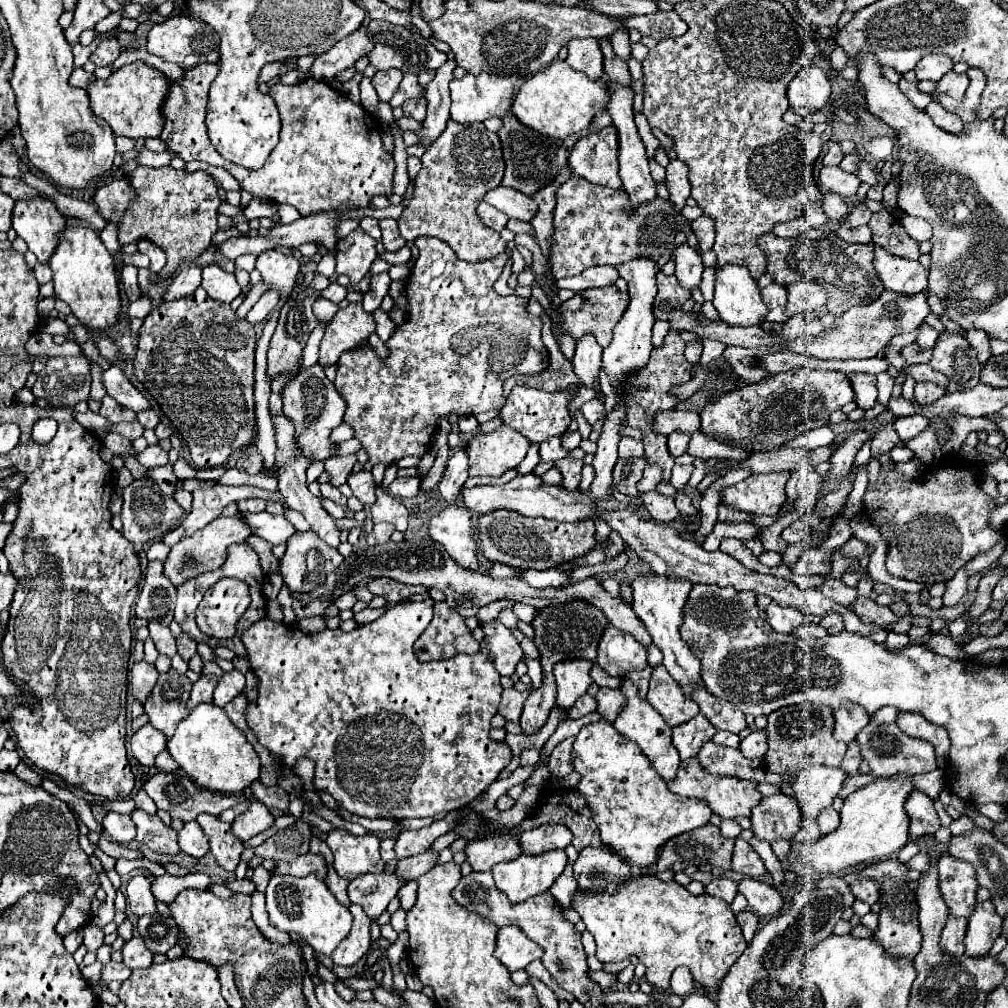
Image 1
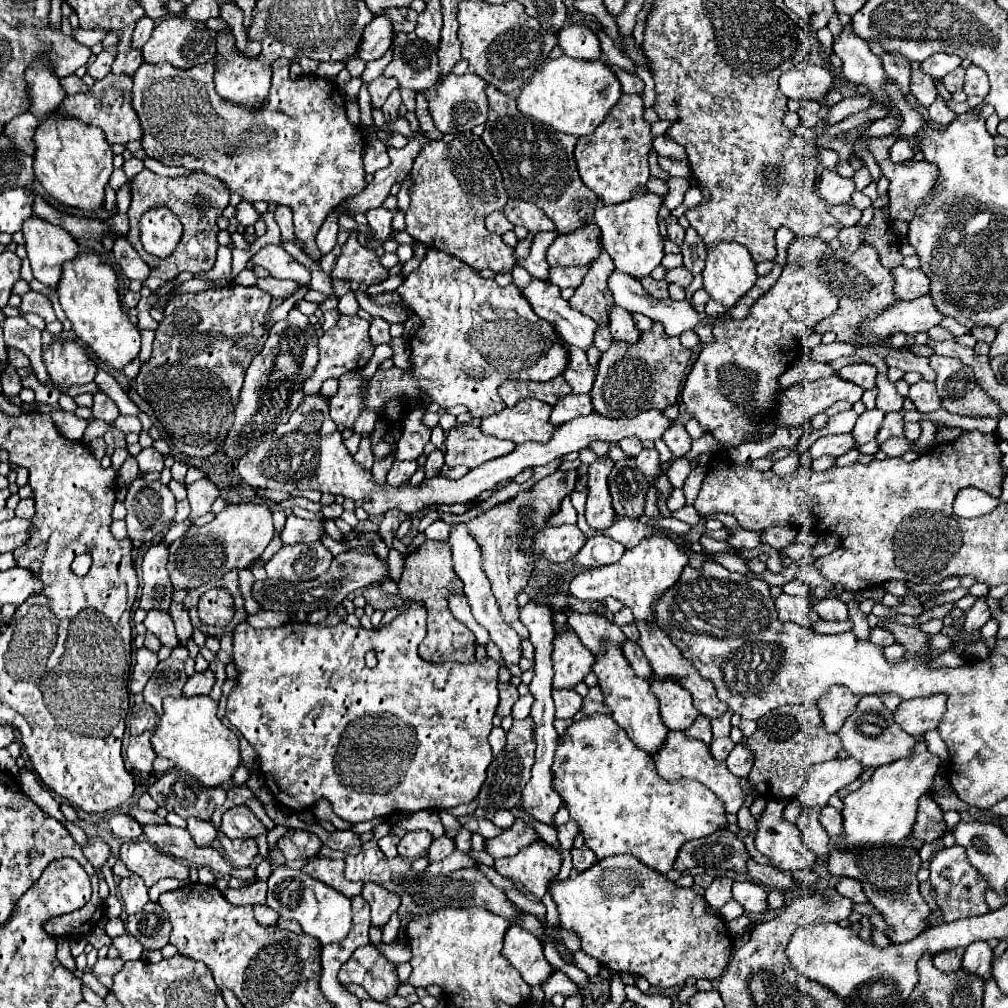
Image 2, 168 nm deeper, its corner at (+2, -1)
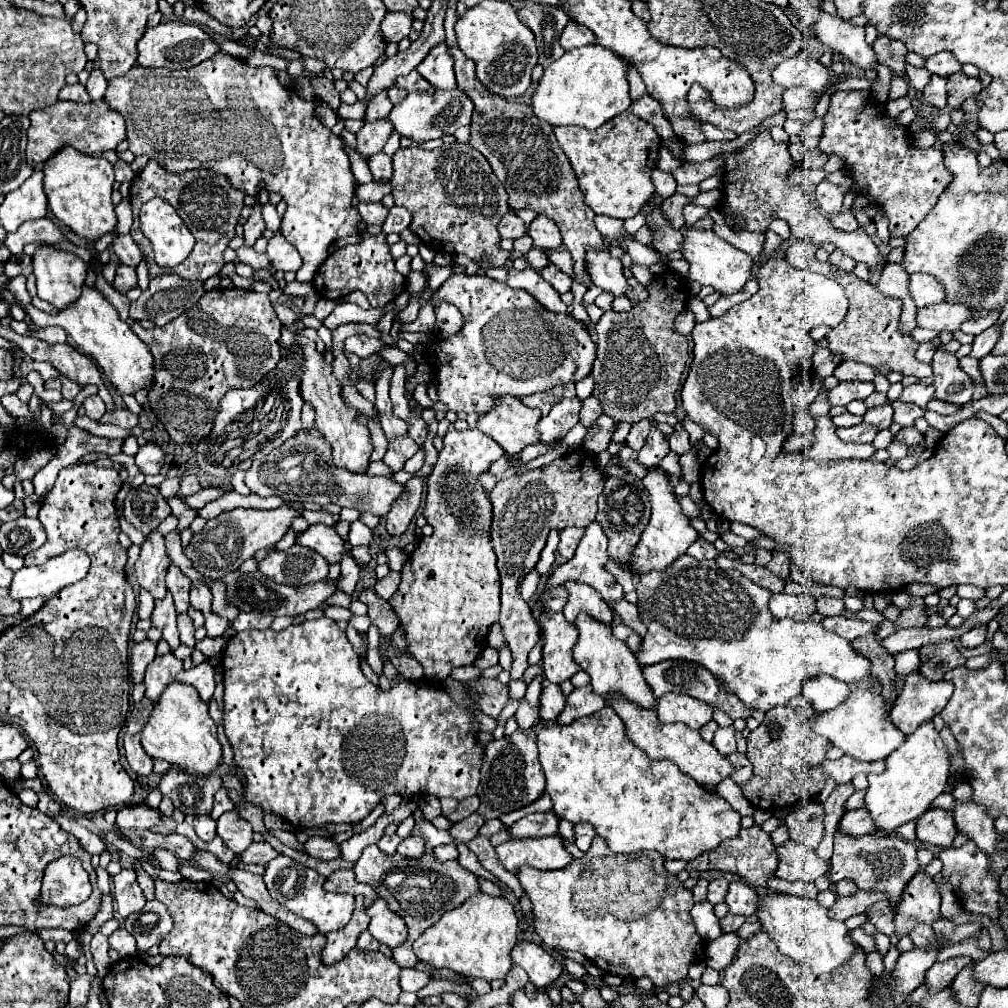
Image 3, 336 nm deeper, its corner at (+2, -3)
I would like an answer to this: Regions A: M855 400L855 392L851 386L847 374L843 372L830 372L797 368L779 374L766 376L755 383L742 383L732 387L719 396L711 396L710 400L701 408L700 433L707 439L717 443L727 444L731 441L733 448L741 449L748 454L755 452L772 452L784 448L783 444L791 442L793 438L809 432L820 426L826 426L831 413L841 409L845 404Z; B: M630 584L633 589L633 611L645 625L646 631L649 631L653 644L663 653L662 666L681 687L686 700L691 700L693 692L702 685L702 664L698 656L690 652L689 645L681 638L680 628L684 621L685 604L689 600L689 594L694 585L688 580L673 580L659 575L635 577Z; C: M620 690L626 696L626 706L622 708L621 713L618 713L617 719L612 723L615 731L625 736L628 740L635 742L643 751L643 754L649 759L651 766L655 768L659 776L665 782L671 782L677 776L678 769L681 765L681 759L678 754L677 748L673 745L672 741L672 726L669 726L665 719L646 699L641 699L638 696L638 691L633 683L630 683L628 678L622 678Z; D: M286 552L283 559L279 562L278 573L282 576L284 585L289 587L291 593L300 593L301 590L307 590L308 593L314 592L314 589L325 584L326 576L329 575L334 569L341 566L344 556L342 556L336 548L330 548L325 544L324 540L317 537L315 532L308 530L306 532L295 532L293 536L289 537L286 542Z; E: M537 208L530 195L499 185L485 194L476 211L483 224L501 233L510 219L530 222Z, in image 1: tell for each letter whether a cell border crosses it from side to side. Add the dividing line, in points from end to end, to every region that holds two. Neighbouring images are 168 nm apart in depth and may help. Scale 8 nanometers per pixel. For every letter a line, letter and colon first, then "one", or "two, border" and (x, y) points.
A: one
B: one
C: one
D: one
E: two, border (482, 201), (484, 200), (493, 205), (509, 219)

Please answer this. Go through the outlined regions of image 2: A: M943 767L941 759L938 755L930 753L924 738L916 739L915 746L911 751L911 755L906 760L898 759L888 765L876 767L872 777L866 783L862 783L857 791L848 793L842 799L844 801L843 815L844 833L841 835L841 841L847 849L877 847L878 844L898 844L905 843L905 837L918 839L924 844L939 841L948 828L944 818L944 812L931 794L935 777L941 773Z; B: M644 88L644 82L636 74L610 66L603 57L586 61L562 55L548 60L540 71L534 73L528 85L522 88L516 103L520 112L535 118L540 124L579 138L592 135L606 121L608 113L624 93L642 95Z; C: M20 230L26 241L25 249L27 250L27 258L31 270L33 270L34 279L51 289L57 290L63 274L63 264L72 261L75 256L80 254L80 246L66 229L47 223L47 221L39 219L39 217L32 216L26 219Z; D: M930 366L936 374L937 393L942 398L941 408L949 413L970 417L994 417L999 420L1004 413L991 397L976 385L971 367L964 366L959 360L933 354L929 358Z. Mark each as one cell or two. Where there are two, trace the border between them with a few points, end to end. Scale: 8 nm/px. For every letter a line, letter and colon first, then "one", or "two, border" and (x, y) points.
A: two, border (930, 793), (924, 794), (917, 801), (916, 816), (914, 825), (911, 828), (912, 836)
B: two, border (612, 66), (618, 80), (623, 93)
C: one
D: two, border (976, 385), (962, 397), (942, 398)

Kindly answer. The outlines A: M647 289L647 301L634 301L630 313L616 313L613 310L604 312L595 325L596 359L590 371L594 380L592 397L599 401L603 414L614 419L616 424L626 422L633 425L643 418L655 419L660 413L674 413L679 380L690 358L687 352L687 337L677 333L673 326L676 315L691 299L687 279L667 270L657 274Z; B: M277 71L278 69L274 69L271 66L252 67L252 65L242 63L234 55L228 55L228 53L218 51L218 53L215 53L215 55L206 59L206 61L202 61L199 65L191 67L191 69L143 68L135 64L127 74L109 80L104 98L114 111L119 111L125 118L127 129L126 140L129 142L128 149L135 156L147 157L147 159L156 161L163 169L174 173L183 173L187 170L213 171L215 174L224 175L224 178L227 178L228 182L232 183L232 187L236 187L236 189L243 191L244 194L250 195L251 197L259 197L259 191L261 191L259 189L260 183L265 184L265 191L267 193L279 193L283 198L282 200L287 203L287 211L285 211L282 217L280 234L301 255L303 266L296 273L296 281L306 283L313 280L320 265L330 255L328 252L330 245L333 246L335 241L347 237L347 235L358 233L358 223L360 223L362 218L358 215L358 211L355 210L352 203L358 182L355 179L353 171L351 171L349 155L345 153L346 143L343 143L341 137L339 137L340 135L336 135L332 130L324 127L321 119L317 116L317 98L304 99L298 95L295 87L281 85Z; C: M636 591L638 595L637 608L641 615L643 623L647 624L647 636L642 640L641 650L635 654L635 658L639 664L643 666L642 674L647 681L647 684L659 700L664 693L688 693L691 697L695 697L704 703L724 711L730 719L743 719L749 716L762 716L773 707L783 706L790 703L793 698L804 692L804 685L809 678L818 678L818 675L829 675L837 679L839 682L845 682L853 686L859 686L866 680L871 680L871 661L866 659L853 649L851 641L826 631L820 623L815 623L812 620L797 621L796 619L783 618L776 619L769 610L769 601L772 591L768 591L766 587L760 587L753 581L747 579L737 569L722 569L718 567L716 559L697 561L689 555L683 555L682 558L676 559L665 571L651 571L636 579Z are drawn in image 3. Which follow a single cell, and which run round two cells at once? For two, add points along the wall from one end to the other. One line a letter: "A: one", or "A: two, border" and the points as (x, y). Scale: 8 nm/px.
A: one
B: one
C: two, border (643, 666), (667, 659), (696, 662), (719, 681), (723, 691), (734, 694), (756, 713)

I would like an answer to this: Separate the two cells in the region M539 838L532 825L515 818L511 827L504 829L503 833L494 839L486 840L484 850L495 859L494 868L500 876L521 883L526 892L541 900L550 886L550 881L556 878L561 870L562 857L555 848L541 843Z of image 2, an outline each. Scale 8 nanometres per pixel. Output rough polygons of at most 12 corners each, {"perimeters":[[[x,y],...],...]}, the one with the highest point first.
{"perimeters":[[[515,818],[486,840],[484,850],[500,859],[539,841],[535,828]],[[535,841],[495,859],[497,873],[542,899],[562,857]]]}

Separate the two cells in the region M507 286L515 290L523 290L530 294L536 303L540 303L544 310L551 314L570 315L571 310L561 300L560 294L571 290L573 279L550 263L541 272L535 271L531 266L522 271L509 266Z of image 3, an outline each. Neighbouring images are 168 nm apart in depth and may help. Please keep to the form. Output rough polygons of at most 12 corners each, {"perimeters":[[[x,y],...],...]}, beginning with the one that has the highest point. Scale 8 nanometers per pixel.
{"perimeters":[[[555,264],[540,274],[557,293],[571,290],[573,279]],[[509,266],[506,283],[530,294],[551,314],[571,316],[570,308],[531,266]]]}

